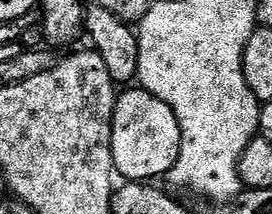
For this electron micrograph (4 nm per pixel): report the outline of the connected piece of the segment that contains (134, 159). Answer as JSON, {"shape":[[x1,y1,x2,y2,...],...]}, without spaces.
{"shape":[[140,87,122,90,112,115,114,172,128,182,148,182,172,171,181,148,181,130,174,111,166,102]]}

